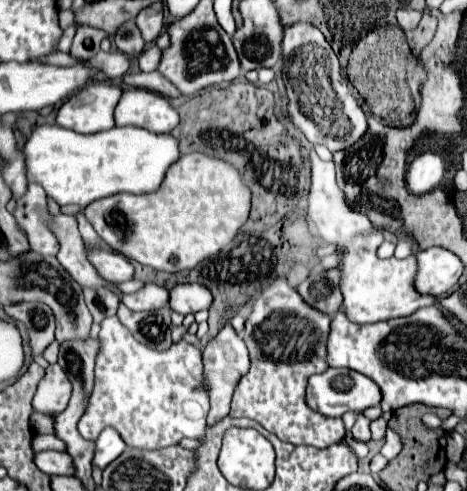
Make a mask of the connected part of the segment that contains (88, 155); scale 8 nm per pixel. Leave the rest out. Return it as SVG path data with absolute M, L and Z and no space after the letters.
M38 126L32 136L26 140L24 148L26 158L26 170L28 170L28 182L38 182L46 190L48 196L52 196L60 206L64 204L78 204L86 208L90 202L118 194L118 192L132 192L132 194L144 194L154 192L160 188L166 170L174 160L180 156L180 144L172 134L154 134L146 132L138 126L116 126L112 130L96 132L96 134L78 134L74 130L66 130L62 126Z

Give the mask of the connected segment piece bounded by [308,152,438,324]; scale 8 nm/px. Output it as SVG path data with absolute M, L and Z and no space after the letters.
M312 152L312 188L310 188L310 208L308 218L312 218L314 226L318 228L318 234L324 242L334 242L338 248L346 250L346 258L340 264L342 270L342 294L344 294L344 310L348 318L356 324L368 324L368 322L380 322L400 316L410 316L418 308L432 306L438 300L434 296L422 296L414 288L414 272L418 270L416 256L408 256L406 260L388 258L380 260L376 250L378 244L384 242L382 234L370 234L368 236L368 224L372 224L366 216L360 212L354 212L350 208L345 194L336 184L336 170L334 162L324 162Z

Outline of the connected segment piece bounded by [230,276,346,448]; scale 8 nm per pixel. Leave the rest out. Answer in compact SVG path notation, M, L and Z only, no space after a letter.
M276 278L252 306L252 314L246 320L244 342L250 352L252 366L246 376L240 378L232 396L232 418L252 418L260 422L268 432L276 434L282 442L306 444L314 448L326 448L340 442L346 434L342 418L322 416L306 404L306 384L312 374L322 374L330 366L326 364L326 344L330 334L330 316L310 308L298 296L298 290L288 280Z

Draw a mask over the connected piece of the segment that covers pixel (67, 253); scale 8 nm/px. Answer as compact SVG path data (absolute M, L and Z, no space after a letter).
M58 214L48 216L46 224L50 224L52 232L58 236L60 252L58 262L64 266L64 270L80 284L80 286L104 286L104 282L96 276L96 270L86 260L86 250L82 236L78 232L78 220L76 216Z

